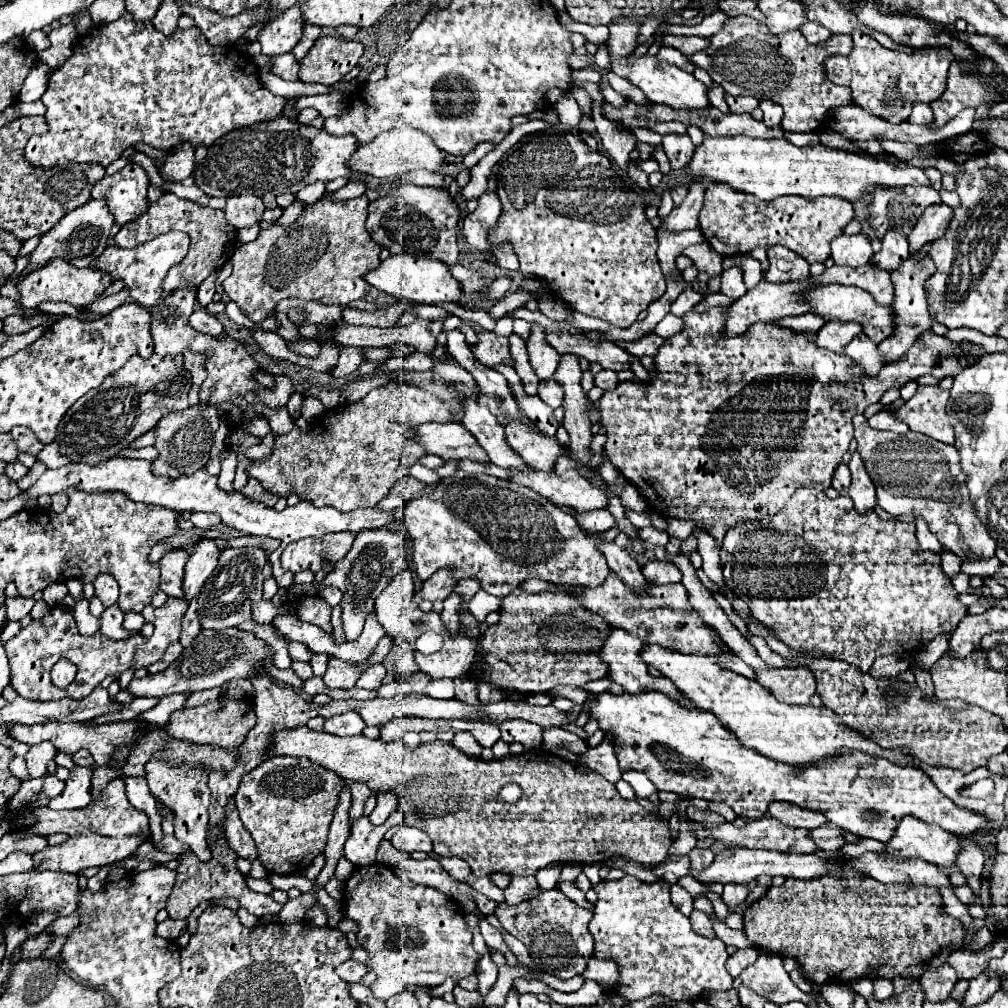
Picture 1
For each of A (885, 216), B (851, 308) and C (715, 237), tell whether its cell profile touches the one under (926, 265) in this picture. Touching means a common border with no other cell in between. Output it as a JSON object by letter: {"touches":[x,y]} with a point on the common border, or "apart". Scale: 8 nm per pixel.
{"A":"apart","B":{"touches":[895,325]},"C":"apart"}

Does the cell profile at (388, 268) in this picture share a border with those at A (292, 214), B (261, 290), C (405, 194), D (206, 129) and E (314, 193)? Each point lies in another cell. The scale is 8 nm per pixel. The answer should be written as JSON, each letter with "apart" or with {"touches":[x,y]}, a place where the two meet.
{"A":"apart","B":{"touches":[377,287]},"C":{"touches":[421,255]},"D":"apart","E":"apart"}

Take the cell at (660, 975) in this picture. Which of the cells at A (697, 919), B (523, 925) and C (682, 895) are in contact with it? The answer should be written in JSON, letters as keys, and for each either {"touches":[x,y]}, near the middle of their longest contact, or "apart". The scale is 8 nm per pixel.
{"A":{"touches":[696,932]},"B":{"touches":[591,933]},"C":{"touches":[674,904]}}

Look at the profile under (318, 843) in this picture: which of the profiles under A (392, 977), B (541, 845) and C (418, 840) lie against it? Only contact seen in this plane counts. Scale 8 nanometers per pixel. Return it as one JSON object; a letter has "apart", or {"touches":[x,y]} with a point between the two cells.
{"A":"apart","B":{"touches":[311,762]},"C":"apart"}

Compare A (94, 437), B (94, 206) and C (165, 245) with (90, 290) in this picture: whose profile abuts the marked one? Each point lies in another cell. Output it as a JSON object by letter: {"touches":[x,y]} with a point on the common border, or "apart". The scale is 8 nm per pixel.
{"A":"apart","B":{"touches":[54,258]},"C":{"touches":[105,272]}}

